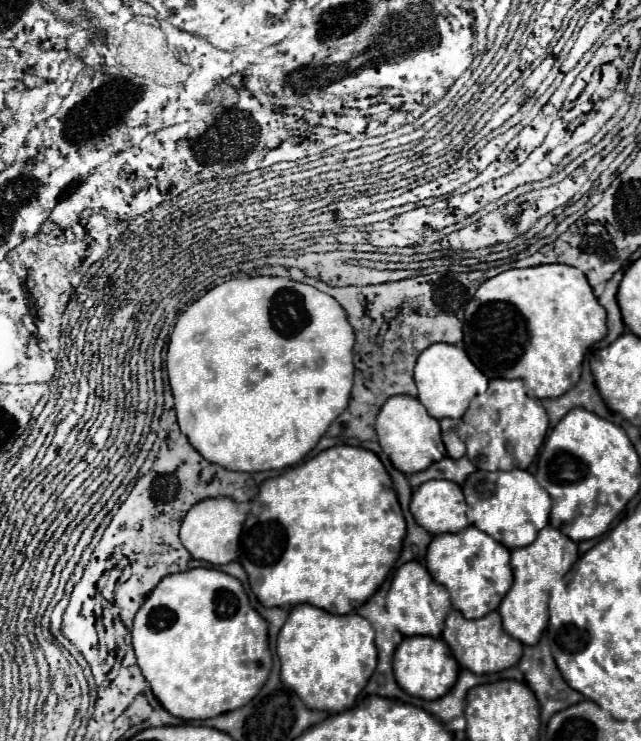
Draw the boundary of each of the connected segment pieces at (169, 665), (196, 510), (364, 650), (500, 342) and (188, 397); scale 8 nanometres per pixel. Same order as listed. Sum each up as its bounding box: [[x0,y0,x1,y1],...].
[[132,567,272,721],[180,497,246,565],[276,603,376,713],[464,265,606,399],[166,277,354,471]]

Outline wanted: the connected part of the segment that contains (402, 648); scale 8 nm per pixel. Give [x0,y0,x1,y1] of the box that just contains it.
[394,637,460,701]

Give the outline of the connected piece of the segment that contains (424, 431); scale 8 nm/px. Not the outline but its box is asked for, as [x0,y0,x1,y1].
[376,397,446,475]

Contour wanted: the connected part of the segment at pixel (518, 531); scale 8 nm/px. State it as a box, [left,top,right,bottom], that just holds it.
[462,469,552,559]

